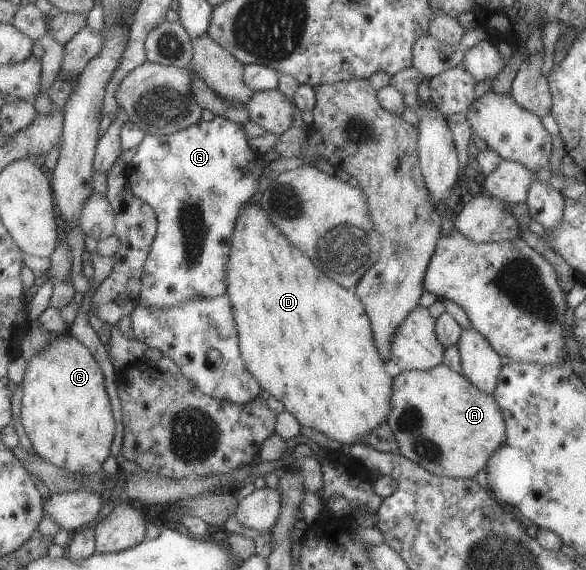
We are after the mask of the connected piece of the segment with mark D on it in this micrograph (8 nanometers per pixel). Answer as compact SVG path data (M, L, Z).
M251 202L243 207L240 217L237 219L235 232L231 241L232 249L229 262L226 266L227 295L231 306L234 308L234 319L238 330L238 341L242 359L246 370L257 379L263 390L266 390L275 399L285 406L285 411L289 412L299 422L301 427L309 427L322 433L325 437L337 441L341 446L351 446L358 441L364 441L372 431L387 420L391 412L391 397L393 394L394 378L387 373L387 361L381 358L374 343L372 326L369 317L366 315L361 299L357 298L354 289L349 290L341 287L339 283L333 283L327 275L323 275L317 267L313 266L311 259L306 257L301 251L297 251L293 245L277 230L277 227L269 220L265 211Z

